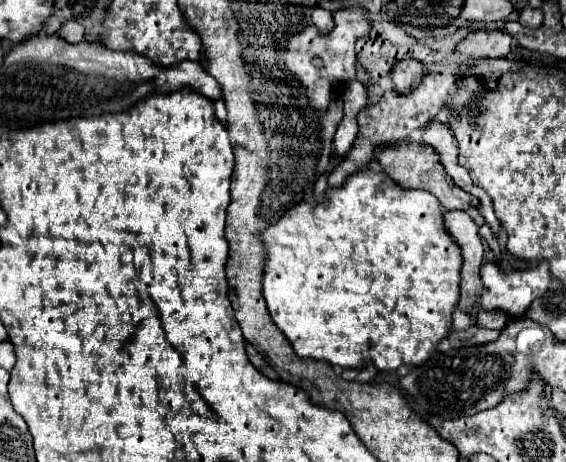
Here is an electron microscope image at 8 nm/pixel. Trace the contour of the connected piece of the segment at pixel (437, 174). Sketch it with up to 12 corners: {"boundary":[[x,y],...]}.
{"boundary":[[388,144],[378,164],[398,186],[432,192],[446,210],[476,210],[436,150]]}

